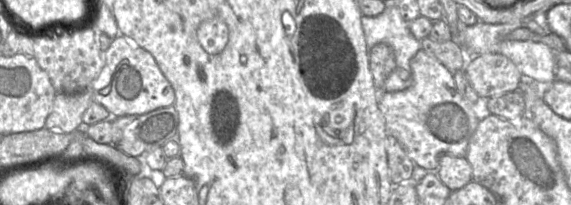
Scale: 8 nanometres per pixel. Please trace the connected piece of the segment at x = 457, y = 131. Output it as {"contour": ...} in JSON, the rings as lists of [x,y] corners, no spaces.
{"contour":[[[423,49],[411,59],[411,68],[412,85],[403,91],[380,92],[379,109],[385,120],[388,135],[394,136],[401,143],[414,164],[429,171],[437,171],[443,155],[466,156],[469,140],[482,119],[482,109],[461,95],[453,73]]]}

